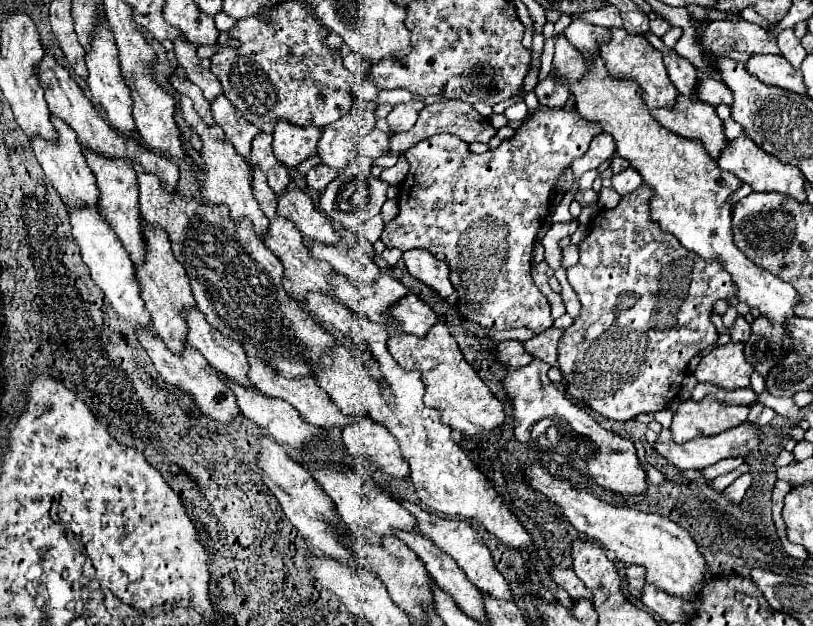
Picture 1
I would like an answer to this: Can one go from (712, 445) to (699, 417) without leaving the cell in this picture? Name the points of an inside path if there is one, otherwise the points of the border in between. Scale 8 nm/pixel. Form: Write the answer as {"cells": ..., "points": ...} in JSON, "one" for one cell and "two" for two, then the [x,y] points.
{"cells":"two","points":[[669,429],[672,431],[672,438],[677,443],[686,443],[696,438],[696,436],[717,436],[722,432],[727,432],[745,423]]}

